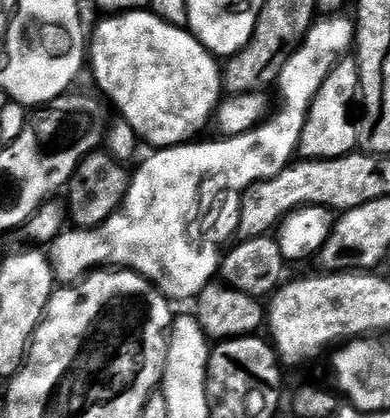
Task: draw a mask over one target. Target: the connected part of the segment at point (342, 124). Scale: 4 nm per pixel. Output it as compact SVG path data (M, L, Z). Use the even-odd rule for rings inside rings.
M343 57L328 73L324 85L318 91L314 104L306 118L302 136L298 142L297 154L303 160L339 159L355 154L358 144L358 103L362 99L361 71L357 58Z

